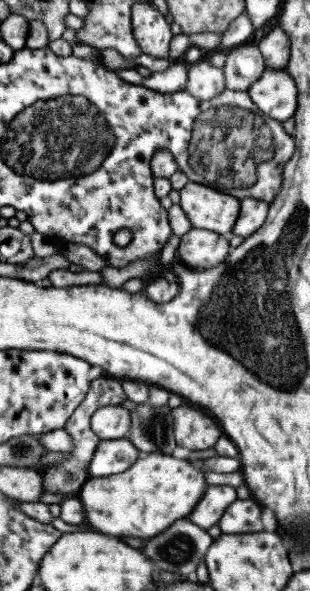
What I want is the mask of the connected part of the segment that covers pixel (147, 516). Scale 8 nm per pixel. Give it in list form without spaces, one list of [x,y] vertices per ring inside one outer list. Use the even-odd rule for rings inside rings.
[[[160,453],[141,454],[135,463],[120,473],[104,477],[88,477],[76,493],[84,509],[84,525],[92,531],[114,537],[154,537],[178,519],[187,519],[192,508],[204,495],[204,477],[196,463],[175,459]]]

